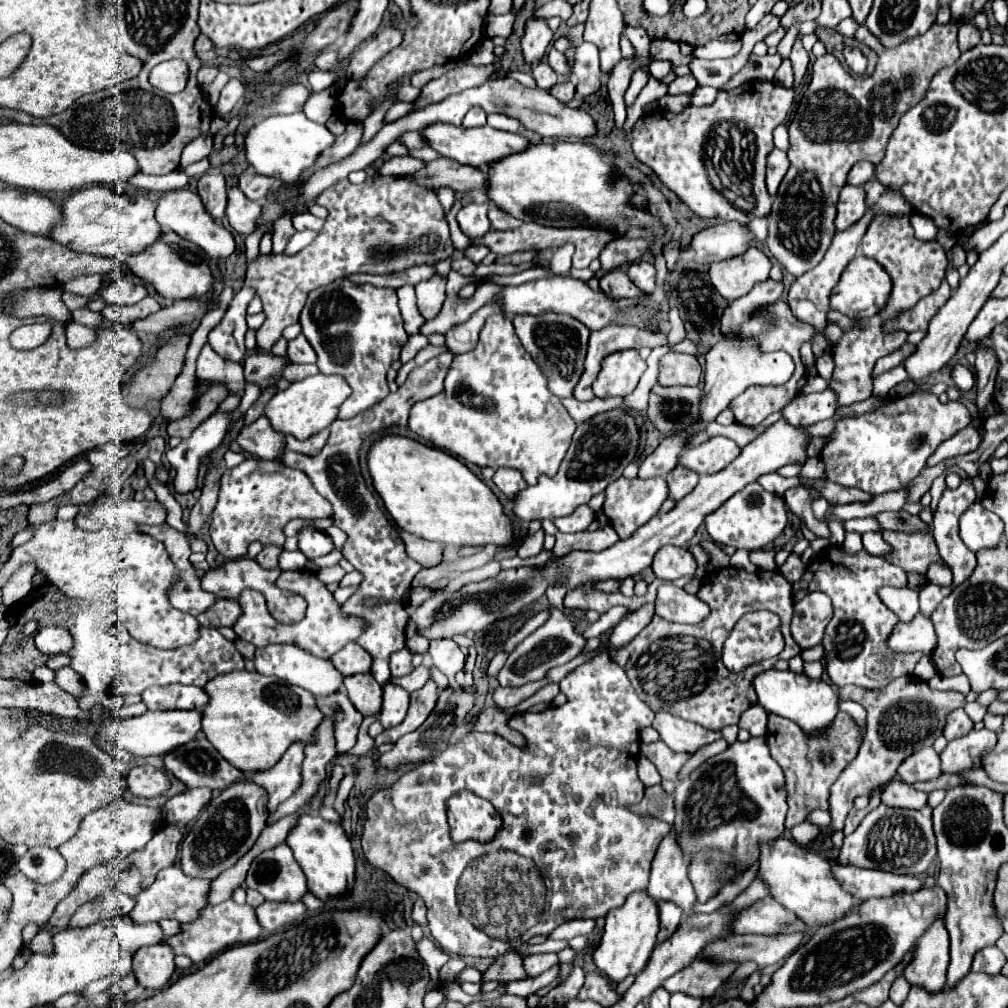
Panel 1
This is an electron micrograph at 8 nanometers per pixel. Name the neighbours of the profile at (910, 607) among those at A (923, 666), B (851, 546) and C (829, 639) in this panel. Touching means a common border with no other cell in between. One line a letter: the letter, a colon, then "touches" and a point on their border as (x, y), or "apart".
A: apart
B: apart
C: touches (885, 603)

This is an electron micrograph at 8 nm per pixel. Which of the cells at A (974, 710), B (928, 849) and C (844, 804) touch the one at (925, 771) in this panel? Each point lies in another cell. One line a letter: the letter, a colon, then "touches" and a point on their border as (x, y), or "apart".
A: apart
B: apart
C: touches (908, 756)

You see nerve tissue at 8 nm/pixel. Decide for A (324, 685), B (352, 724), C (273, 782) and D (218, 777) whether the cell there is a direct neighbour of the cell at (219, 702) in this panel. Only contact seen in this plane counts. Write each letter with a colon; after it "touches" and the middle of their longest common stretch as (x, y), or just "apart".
A: touches (286, 681)
B: touches (319, 707)
C: touches (280, 758)
D: touches (223, 756)

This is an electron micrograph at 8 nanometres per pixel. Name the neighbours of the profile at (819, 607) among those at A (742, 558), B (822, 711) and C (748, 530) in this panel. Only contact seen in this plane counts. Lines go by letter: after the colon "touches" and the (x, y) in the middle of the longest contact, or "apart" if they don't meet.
A: apart
B: apart
C: apart

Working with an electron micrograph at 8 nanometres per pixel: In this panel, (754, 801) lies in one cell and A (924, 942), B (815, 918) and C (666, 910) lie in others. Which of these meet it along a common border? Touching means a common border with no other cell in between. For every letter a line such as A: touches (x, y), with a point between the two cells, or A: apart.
A: apart
B: touches (765, 841)
C: apart

